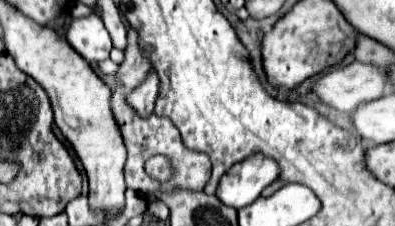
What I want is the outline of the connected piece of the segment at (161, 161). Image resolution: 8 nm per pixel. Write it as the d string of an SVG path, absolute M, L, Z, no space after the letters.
M153 156L145 162L145 172L149 172L149 176L153 176L159 182L167 182L171 180L171 164L167 156Z

